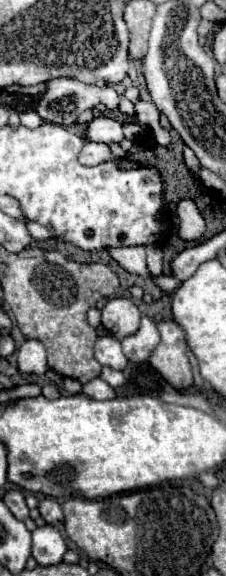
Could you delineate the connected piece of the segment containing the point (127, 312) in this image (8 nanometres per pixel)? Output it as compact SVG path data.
M114 297L102 309L102 325L112 331L116 339L124 339L138 331L140 311L128 297Z

